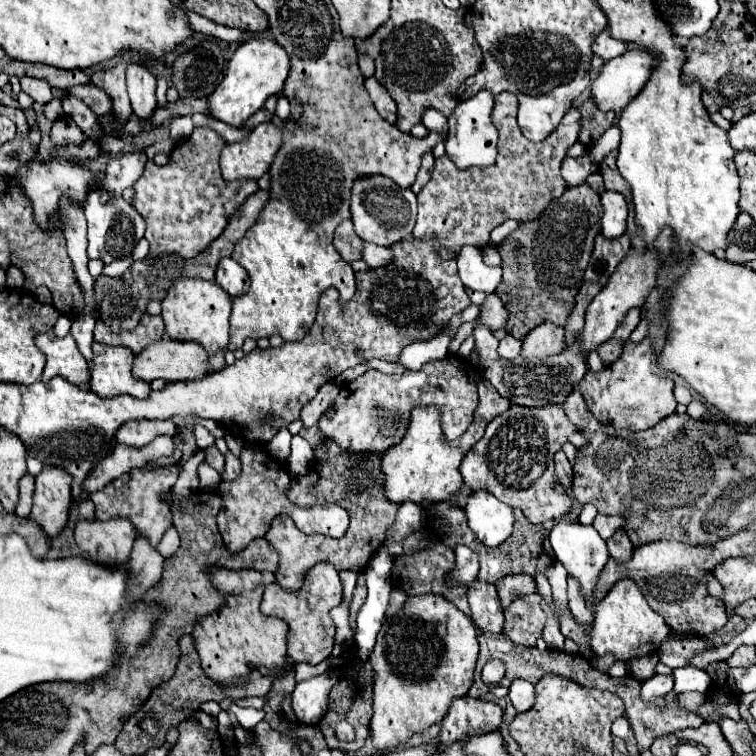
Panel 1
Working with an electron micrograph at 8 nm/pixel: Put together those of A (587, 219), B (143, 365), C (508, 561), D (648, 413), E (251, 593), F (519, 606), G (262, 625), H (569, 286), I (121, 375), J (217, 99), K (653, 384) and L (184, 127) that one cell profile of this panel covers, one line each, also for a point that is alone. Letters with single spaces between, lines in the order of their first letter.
A H
B
C
D K
E G
F
I
J
L

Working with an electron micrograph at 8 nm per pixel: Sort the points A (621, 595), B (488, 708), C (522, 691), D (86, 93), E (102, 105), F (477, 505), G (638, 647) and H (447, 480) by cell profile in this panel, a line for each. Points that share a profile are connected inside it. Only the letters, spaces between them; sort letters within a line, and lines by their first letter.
A G
B
C
D E
F
H

